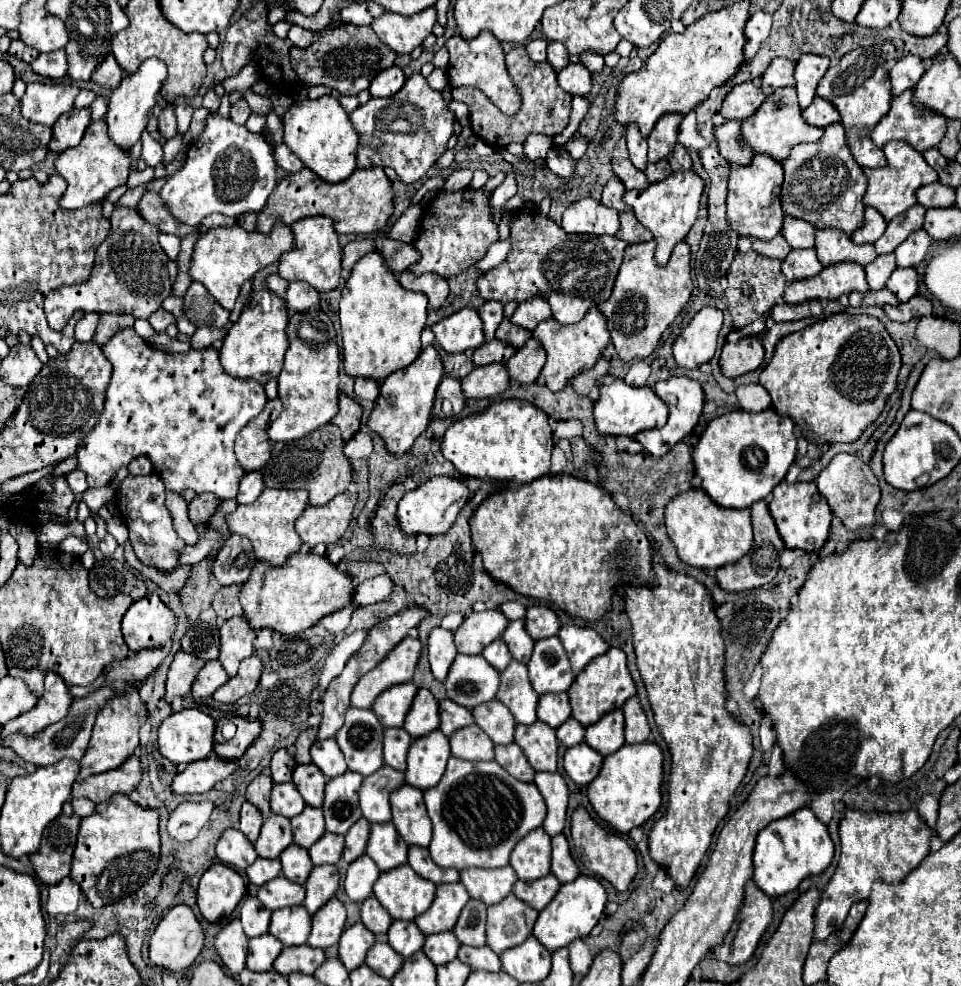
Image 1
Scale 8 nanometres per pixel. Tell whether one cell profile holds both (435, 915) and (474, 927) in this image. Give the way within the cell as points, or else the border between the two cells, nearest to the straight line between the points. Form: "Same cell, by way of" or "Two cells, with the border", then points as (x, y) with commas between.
Two cells, with the border (452, 931), (455, 928), (456, 922), (459, 920), (460, 914), (463, 912), (464, 906), (468, 903), (468, 900), (471, 899)

